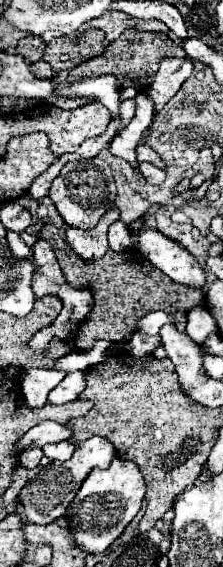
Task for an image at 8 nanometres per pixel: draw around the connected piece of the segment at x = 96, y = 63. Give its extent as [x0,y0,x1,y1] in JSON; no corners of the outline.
[53,31,185,91]

